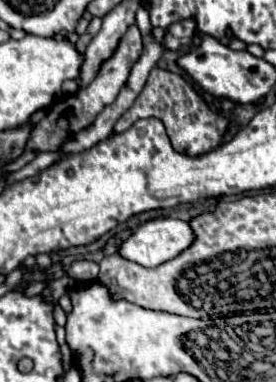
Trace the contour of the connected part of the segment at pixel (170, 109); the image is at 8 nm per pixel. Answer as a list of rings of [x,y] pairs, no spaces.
[[[154,67],[150,71],[150,77],[142,89],[142,93],[136,97],[134,105],[116,121],[114,125],[114,133],[122,133],[126,131],[134,121],[138,121],[140,117],[156,117],[156,119],[164,119],[164,127],[168,131],[168,137],[172,141],[172,147],[178,151],[178,153],[186,153],[190,157],[196,157],[196,155],[204,155],[212,149],[218,147],[226,127],[228,127],[228,121],[226,117],[214,113],[202,99],[200,95],[176,73],[170,73],[170,71],[164,71],[160,67]]]

